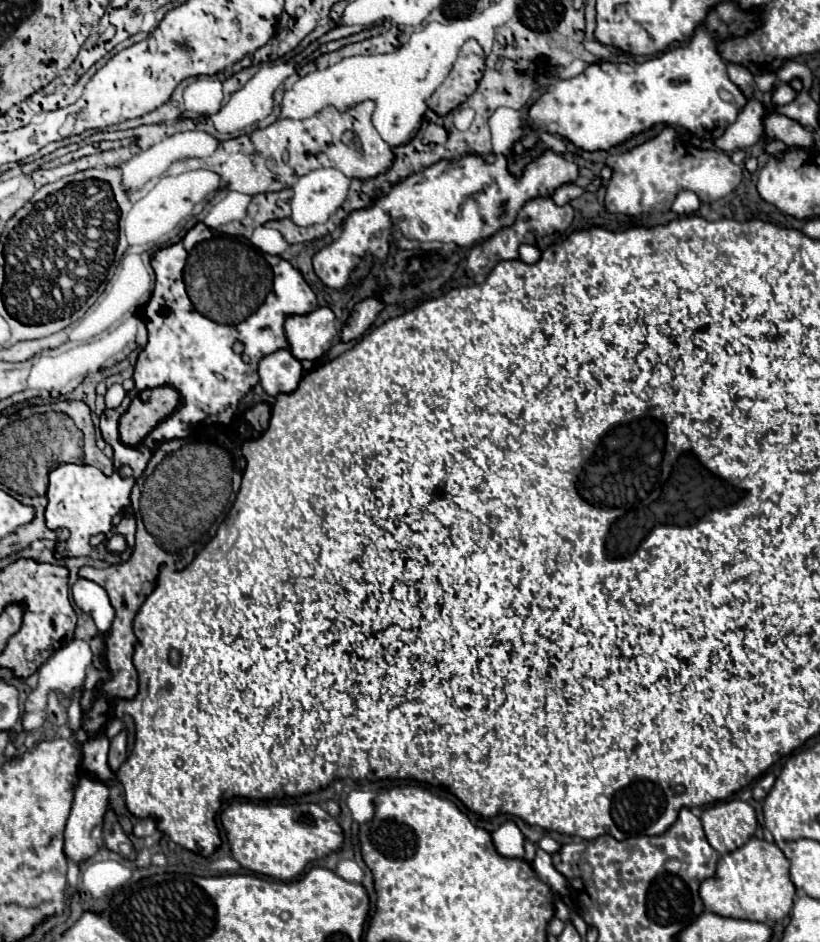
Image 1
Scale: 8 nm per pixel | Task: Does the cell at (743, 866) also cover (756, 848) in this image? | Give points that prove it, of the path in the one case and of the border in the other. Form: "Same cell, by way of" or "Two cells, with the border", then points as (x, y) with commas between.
Same cell, by way of (745, 865)

